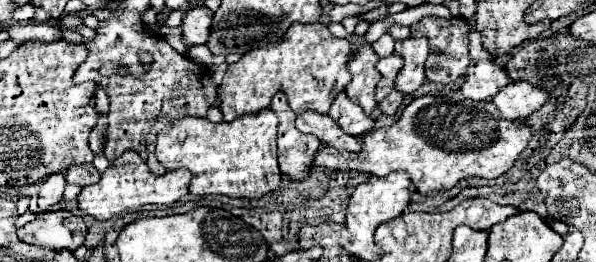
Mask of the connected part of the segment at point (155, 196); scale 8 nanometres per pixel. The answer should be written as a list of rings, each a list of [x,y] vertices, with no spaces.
[[[129,152],[127,158],[131,160],[131,164],[129,162],[111,164],[101,174],[101,180],[95,186],[87,186],[81,190],[77,202],[79,202],[79,210],[83,210],[85,216],[91,216],[95,220],[109,220],[115,214],[121,214],[125,210],[139,210],[141,206],[147,206],[147,204],[169,206],[187,194],[189,182],[191,182],[189,170],[177,170],[177,172],[167,172],[163,176],[155,176],[149,172],[147,164],[135,152]]]

